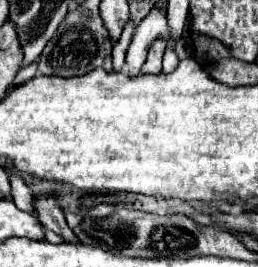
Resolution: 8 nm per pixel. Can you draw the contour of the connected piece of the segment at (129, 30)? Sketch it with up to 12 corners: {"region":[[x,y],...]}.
{"region":[[133,22],[125,26],[112,49],[113,71],[121,72],[131,42]]}

